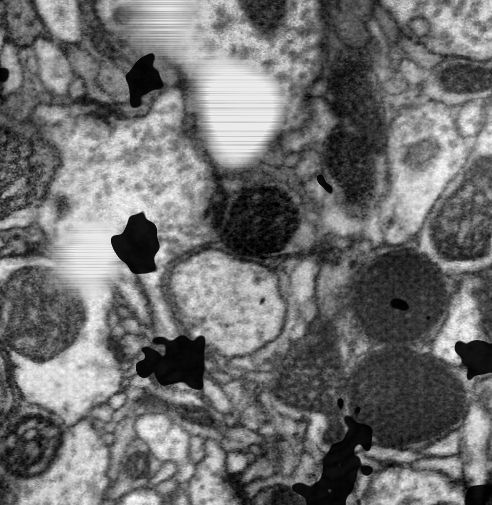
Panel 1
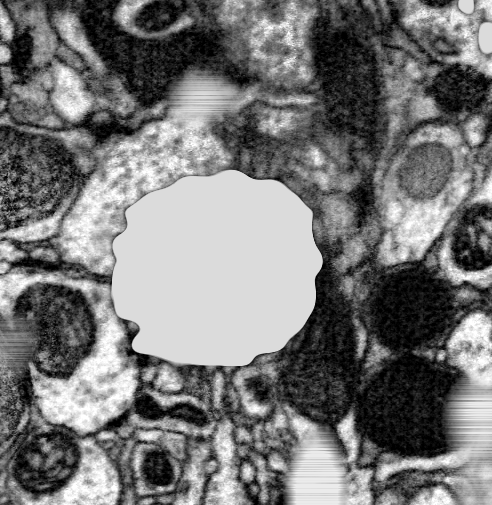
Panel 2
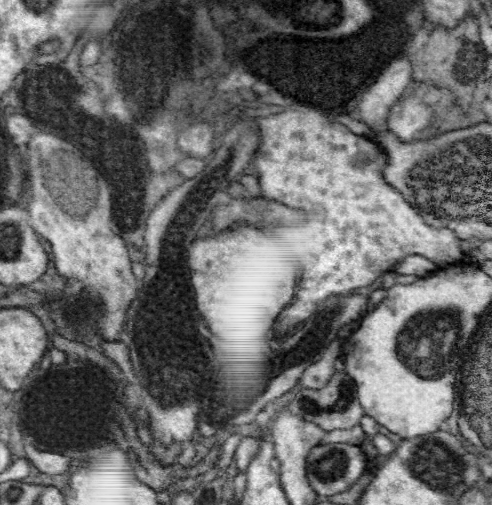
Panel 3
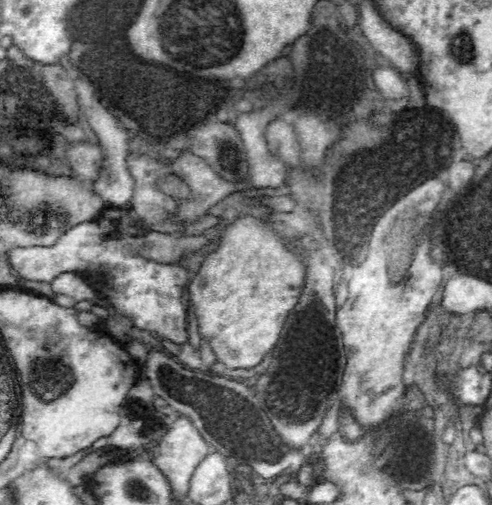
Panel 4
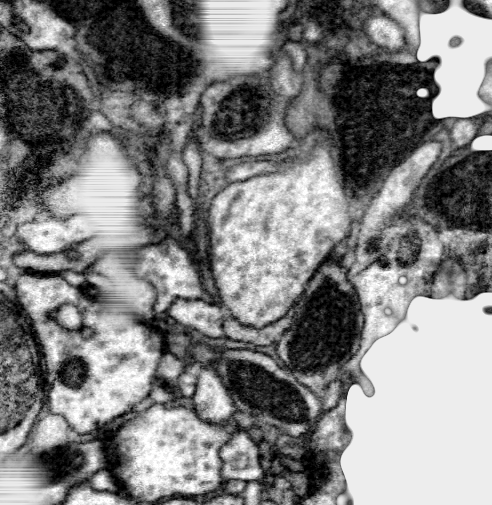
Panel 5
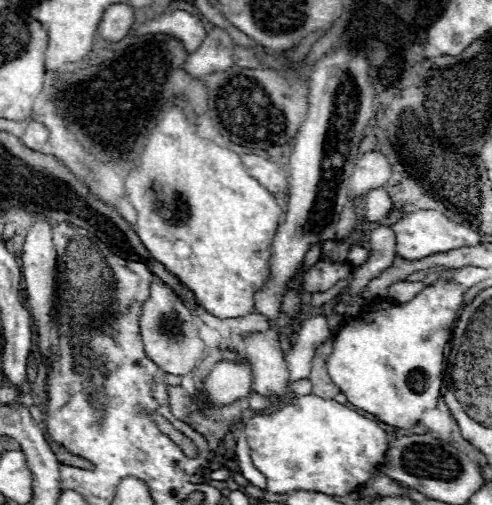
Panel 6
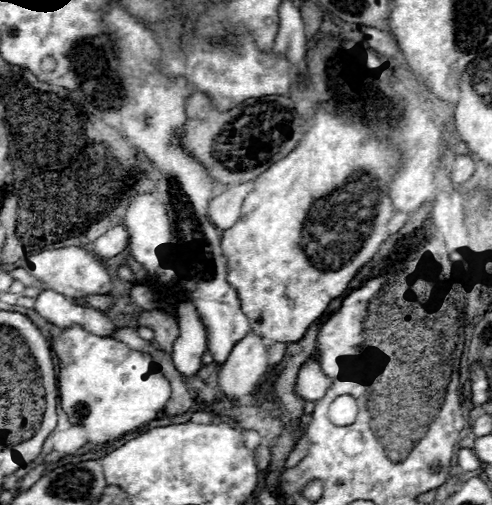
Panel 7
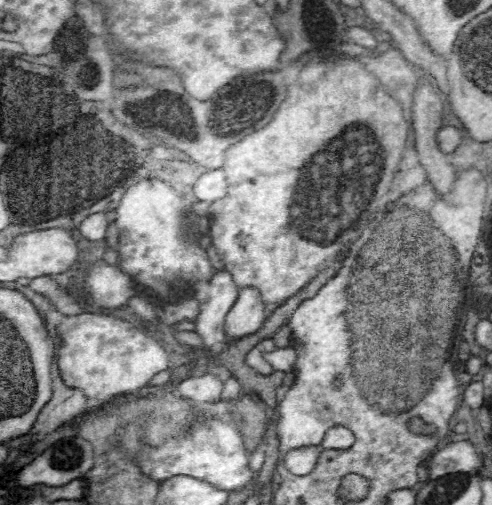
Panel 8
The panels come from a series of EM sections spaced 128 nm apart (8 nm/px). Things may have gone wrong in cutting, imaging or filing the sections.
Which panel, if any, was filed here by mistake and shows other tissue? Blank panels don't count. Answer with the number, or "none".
none

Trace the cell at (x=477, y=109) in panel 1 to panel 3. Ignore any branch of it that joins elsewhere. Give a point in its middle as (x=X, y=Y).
(x=18, y=128)

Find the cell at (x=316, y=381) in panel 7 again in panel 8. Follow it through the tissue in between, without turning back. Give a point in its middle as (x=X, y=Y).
(x=283, y=360)

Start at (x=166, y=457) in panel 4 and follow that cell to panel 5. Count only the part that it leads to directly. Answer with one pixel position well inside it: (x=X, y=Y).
(x=211, y=401)

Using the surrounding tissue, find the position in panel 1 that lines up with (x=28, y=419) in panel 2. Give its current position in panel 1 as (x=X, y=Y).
(x=18, y=410)

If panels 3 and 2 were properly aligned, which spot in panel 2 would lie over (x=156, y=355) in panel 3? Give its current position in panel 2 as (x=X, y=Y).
(x=335, y=355)

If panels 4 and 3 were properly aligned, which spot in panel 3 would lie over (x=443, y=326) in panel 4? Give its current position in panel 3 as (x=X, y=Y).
(x=32, y=282)

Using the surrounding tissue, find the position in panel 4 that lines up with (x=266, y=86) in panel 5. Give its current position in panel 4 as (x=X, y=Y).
(x=261, y=119)

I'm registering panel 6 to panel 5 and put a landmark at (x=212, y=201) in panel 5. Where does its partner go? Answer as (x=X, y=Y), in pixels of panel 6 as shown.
(x=279, y=201)

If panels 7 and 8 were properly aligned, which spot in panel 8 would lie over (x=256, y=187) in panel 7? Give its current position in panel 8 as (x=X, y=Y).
(x=245, y=159)

